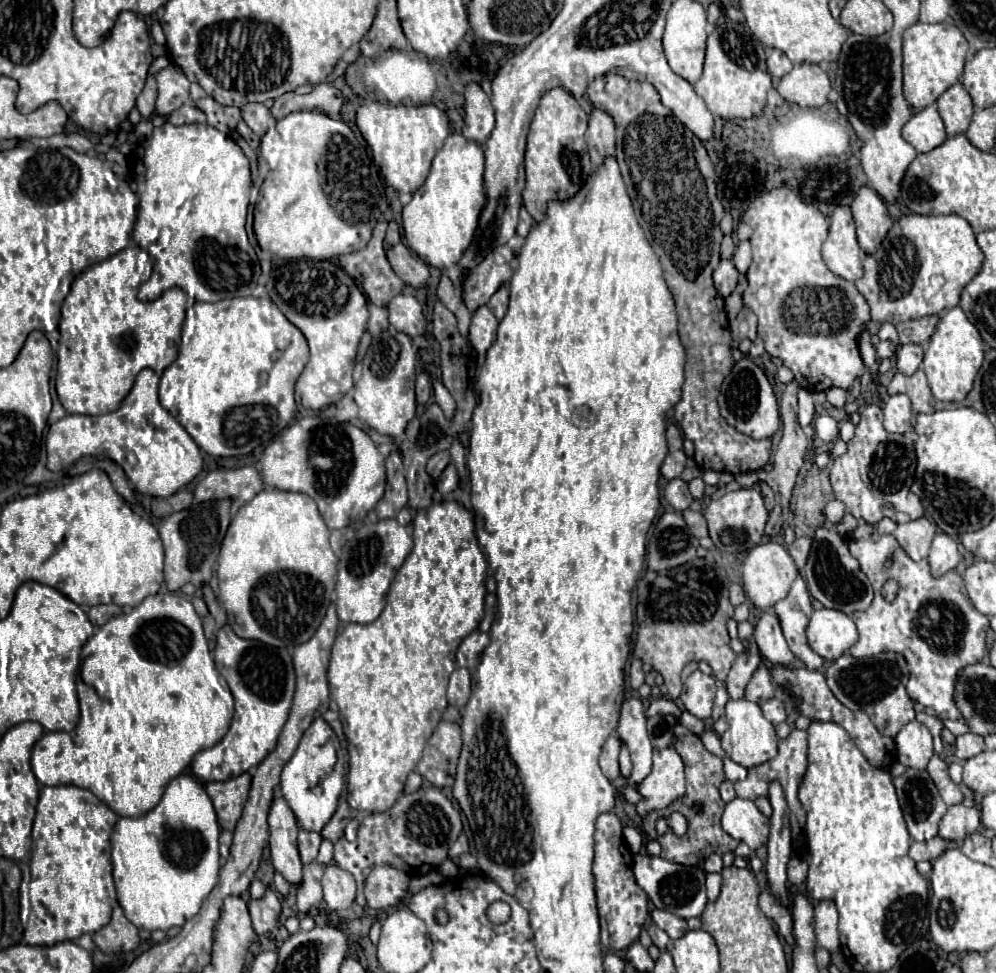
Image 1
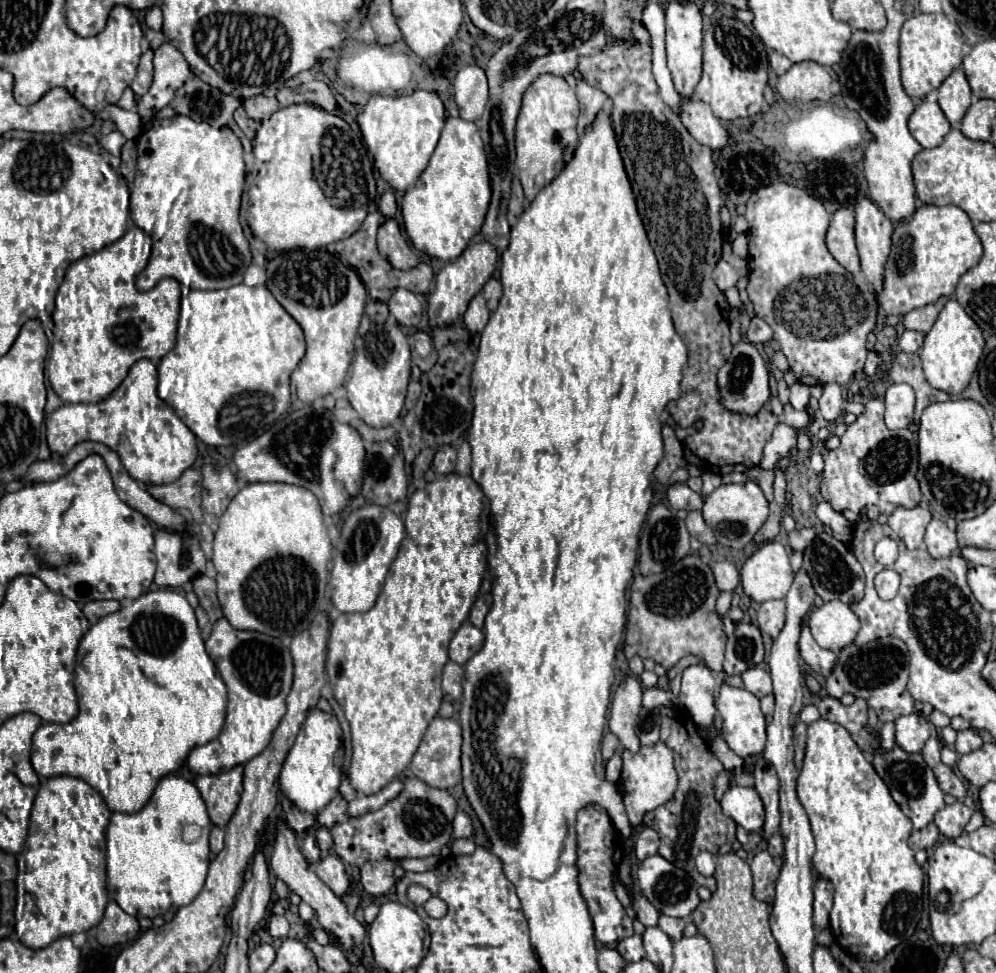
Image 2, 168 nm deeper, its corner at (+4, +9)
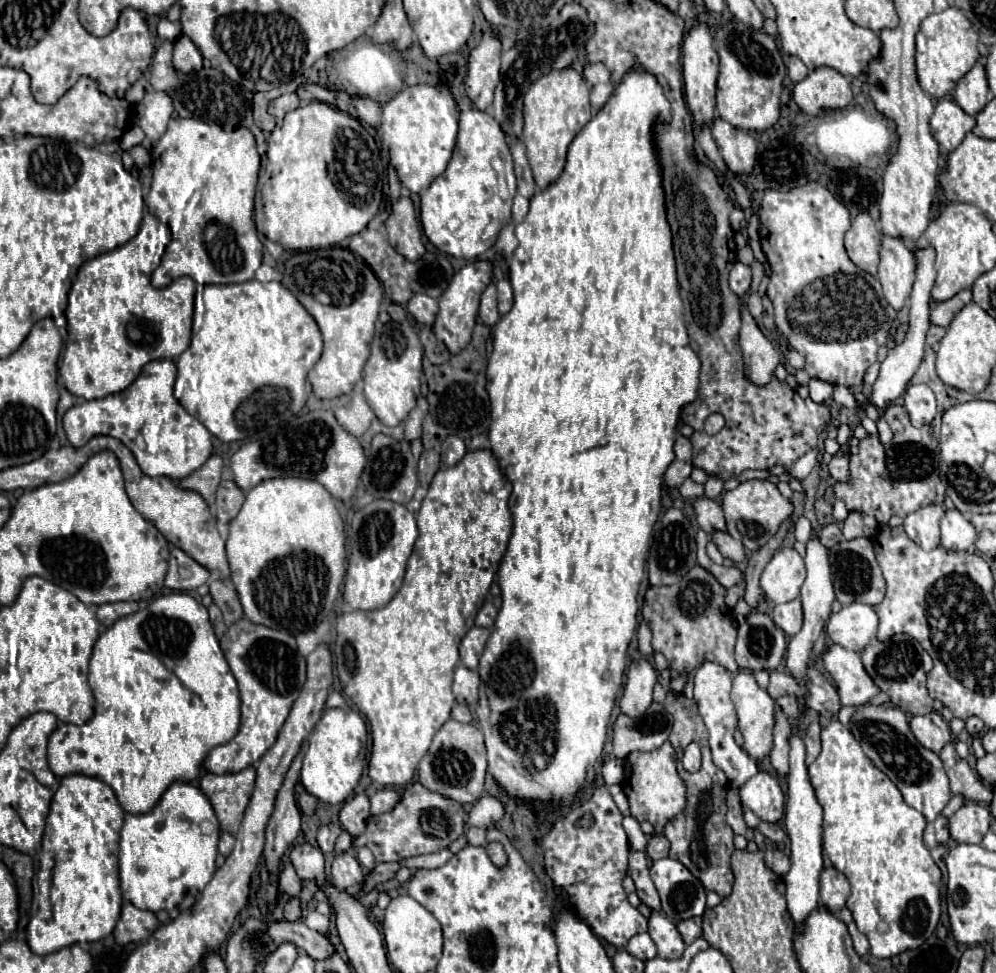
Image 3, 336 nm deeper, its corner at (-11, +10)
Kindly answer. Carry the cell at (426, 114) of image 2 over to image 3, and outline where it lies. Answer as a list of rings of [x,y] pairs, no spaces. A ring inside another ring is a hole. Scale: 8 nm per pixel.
[[[431,85],[407,87],[383,105],[381,133],[389,145],[390,164],[395,167],[405,189],[419,193],[445,171],[455,147],[457,119],[459,111],[451,93]]]

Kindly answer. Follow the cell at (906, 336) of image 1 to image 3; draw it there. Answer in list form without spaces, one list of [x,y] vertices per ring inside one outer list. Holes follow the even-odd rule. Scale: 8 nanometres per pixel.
[[[961,291],[961,293],[957,293],[955,297],[933,305],[933,309],[931,309],[931,323],[933,323],[933,325],[947,327],[947,325],[953,321],[955,313],[957,313],[959,309],[963,309],[963,305],[967,305],[969,301],[971,301],[971,291]]]

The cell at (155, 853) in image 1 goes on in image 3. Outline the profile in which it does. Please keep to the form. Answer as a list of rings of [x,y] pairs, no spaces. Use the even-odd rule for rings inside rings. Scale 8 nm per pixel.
[[[173,783],[153,811],[145,815],[125,815],[125,825],[121,829],[121,849],[119,849],[119,877],[121,891],[127,901],[139,909],[149,909],[153,913],[165,909],[171,911],[181,903],[185,895],[197,895],[209,883],[215,873],[217,841],[211,841],[211,833],[203,833],[203,821],[217,821],[209,799],[203,791],[191,783]]]

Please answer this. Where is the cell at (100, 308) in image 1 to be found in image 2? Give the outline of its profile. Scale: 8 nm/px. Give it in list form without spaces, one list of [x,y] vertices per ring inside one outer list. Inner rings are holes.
[[[134,226],[118,242],[70,264],[56,294],[56,310],[52,314],[54,337],[46,362],[48,381],[64,402],[96,404],[108,398],[116,386],[120,386],[134,362],[142,358],[158,362],[174,348],[180,312],[180,284],[174,278],[164,278],[148,292],[140,292],[134,286],[136,274],[147,266],[150,244],[150,236]]]

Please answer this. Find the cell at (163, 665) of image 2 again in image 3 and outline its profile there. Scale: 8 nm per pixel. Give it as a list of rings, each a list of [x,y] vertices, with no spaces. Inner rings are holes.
[[[187,593],[161,595],[147,609],[115,621],[93,647],[89,685],[95,699],[93,719],[85,725],[59,723],[49,737],[48,765],[57,777],[83,773],[105,781],[127,813],[149,813],[171,783],[195,781],[207,753],[231,741],[239,729],[237,681],[219,649],[207,609]]]

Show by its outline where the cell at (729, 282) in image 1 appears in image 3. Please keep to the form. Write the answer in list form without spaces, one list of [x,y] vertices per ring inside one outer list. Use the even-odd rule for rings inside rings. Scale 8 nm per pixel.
[[[735,261],[729,275],[729,285],[737,297],[743,297],[751,287],[751,267]]]

